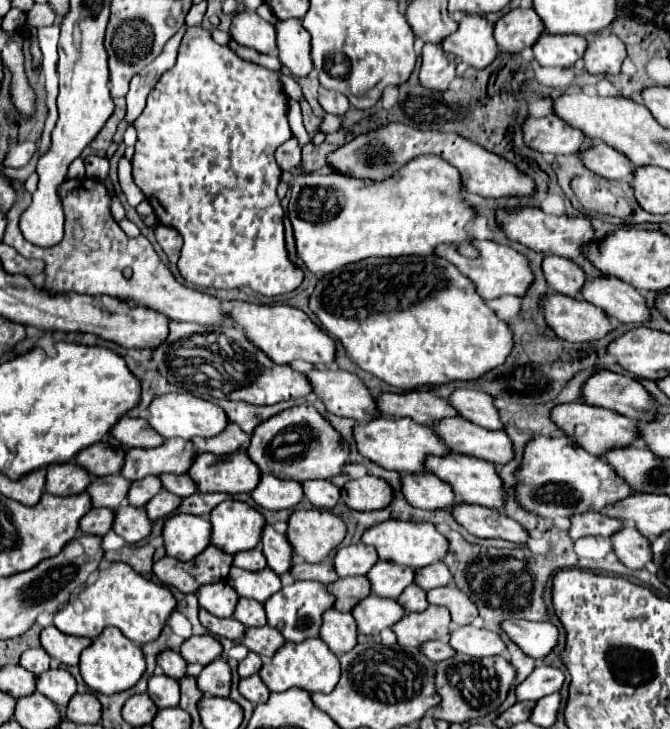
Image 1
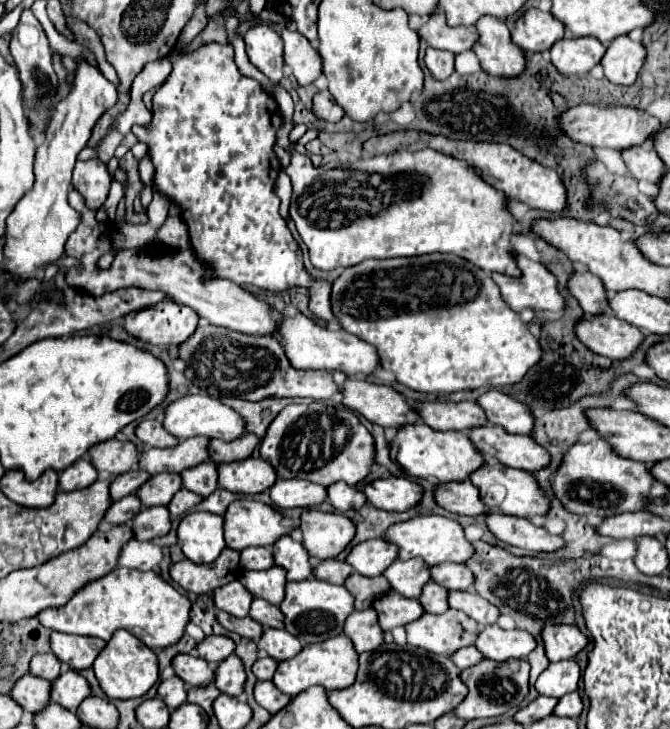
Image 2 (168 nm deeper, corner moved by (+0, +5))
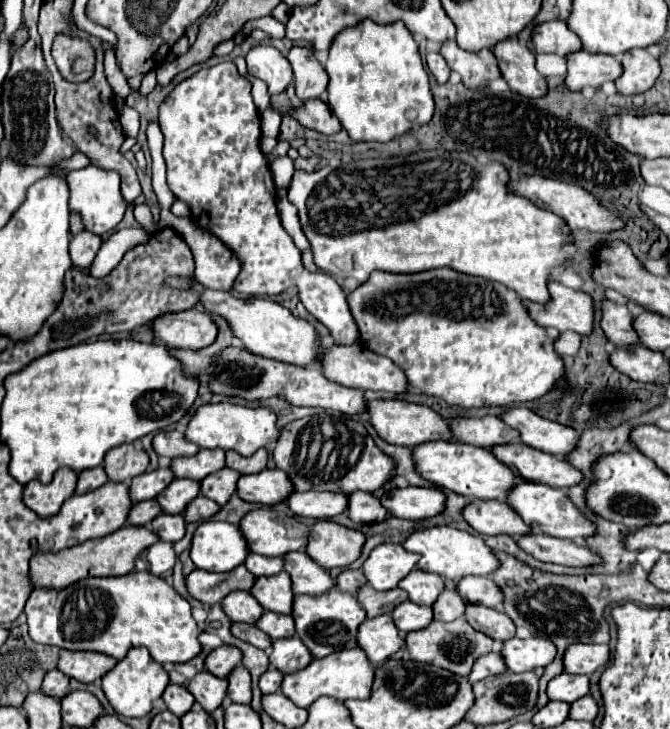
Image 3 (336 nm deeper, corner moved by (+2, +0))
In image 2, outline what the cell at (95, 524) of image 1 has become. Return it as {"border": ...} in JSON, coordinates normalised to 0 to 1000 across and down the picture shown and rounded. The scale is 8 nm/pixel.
{"border":[[[191,679],[179,687],[170,687],[167,695],[161,695],[161,701],[155,704],[155,715],[161,720],[185,720],[194,717],[194,712],[200,709],[200,704],[206,704],[206,698],[212,695],[209,684],[203,679]]]}

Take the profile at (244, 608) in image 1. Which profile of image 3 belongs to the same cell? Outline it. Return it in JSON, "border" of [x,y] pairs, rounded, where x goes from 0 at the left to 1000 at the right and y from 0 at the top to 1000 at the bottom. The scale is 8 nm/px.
{"border":[[[394,840],[394,845],[382,853],[388,864],[394,864],[403,875],[433,875],[439,872],[439,848],[412,840]]]}

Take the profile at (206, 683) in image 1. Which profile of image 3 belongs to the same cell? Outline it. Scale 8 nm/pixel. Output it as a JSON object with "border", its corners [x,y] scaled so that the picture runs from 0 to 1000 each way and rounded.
{"border":[[[355,914],[340,927],[340,963],[355,966],[373,966],[376,960],[376,944],[373,944],[373,925],[364,914]]]}

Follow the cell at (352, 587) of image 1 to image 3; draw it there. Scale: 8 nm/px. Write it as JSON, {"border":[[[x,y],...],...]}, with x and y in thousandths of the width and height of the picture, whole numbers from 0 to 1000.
{"border":[[[546,801],[543,807],[534,809],[534,826],[546,837],[549,848],[582,842],[594,829],[600,829],[606,823],[609,823],[609,818],[597,807],[588,807],[588,809],[579,809],[579,812],[564,812],[564,809],[558,809]]]}

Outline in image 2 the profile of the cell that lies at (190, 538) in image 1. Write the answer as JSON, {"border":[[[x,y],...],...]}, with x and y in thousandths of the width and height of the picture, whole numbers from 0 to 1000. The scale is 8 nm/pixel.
{"border":[[[281,704],[266,720],[266,745],[272,759],[290,772],[316,772],[337,750],[331,706],[322,704]]]}

